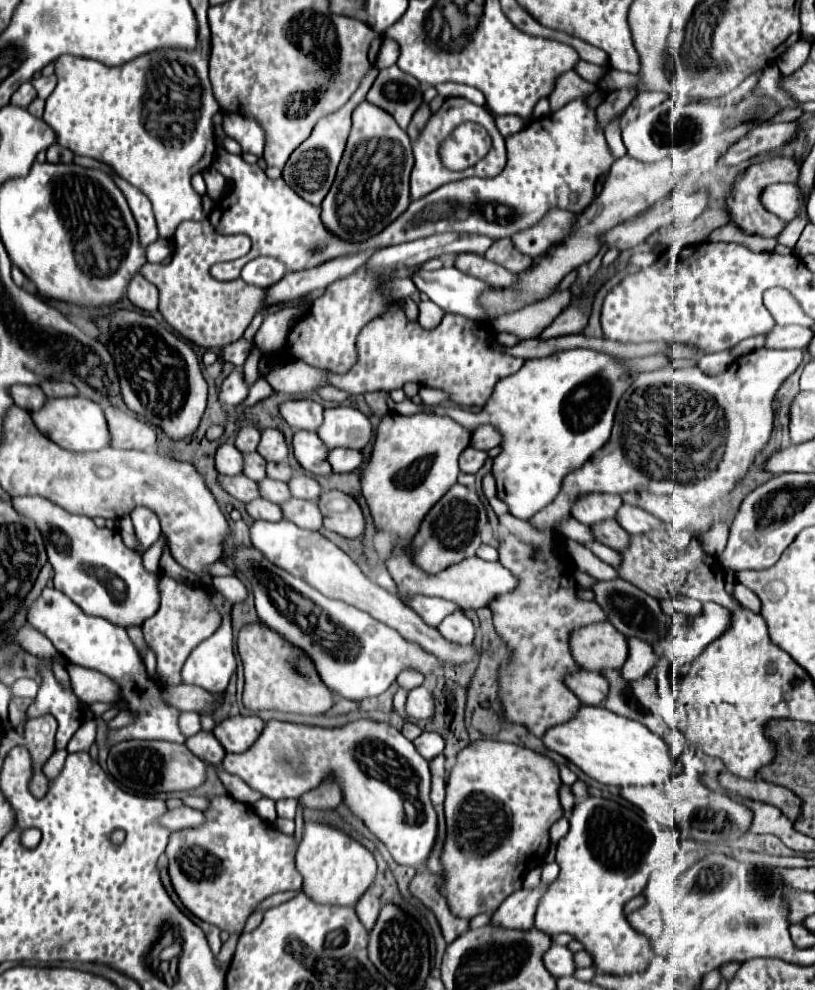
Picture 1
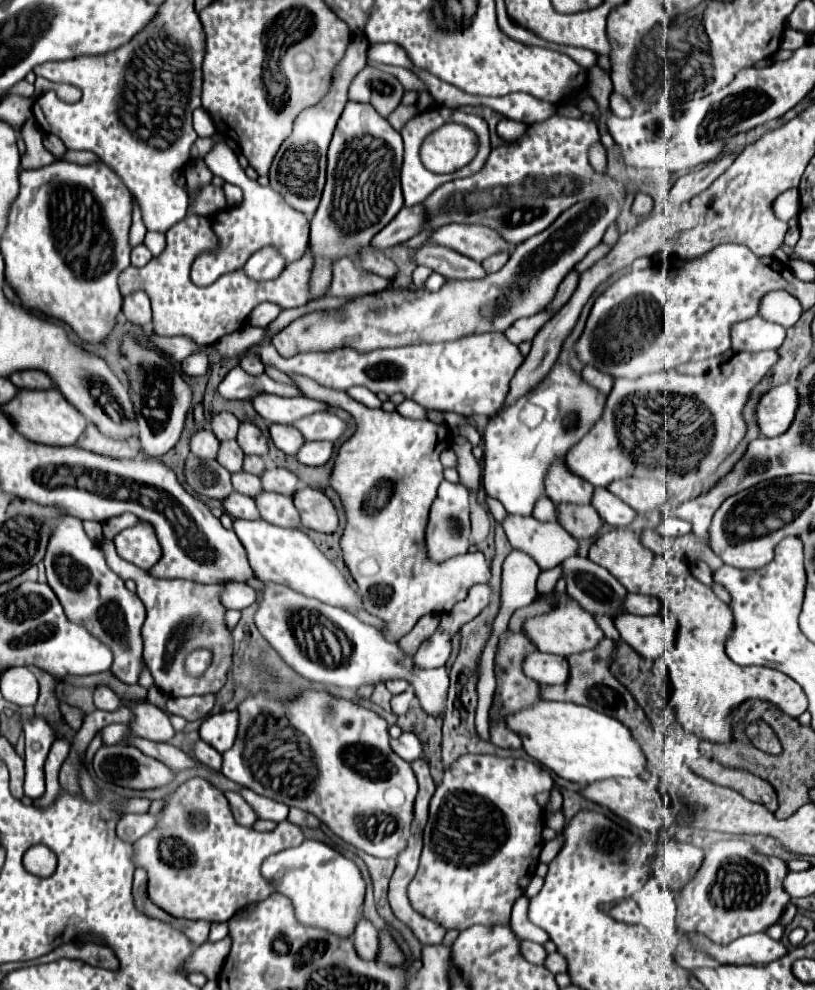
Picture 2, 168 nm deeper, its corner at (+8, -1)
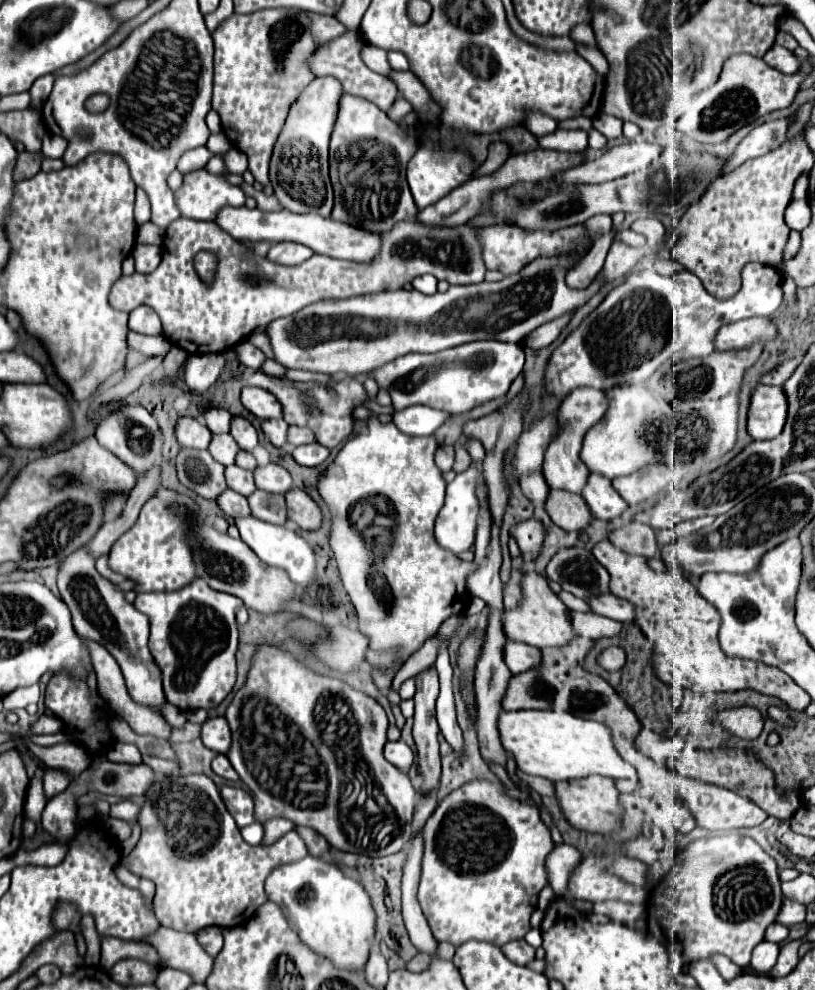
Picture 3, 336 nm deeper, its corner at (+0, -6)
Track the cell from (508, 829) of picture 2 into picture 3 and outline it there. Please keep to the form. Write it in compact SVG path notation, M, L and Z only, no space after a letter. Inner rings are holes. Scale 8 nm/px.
M475 780L451 792L451 796L435 808L423 828L423 838L425 852L419 904L435 940L445 940L453 946L461 946L467 940L485 940L503 946L523 938L531 930L529 918L537 908L537 896L549 884L545 860L553 850L551 834L541 822L537 808L505 796L503 786L497 782Z

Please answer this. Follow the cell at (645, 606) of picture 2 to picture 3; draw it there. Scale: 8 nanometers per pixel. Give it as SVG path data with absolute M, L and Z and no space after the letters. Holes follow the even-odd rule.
M613 594L589 596L589 598L585 598L585 602L589 604L591 612L595 612L599 616L607 616L607 618L619 620L619 622L633 622L635 620L635 608L631 608L631 604L627 600L621 600Z

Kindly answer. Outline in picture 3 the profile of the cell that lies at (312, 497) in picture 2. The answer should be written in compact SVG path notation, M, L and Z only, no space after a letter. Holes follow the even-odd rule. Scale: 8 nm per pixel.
M291 488L285 492L287 502L287 520L295 522L301 530L317 530L321 526L321 510L319 506L299 488Z

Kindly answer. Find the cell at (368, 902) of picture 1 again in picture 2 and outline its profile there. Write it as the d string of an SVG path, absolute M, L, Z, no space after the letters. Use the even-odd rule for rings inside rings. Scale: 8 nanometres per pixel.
M365 917L359 919L355 931L353 931L353 945L355 951L359 953L361 959L373 961L375 959L375 951L379 951L379 943L377 943L377 929L373 927L373 923Z

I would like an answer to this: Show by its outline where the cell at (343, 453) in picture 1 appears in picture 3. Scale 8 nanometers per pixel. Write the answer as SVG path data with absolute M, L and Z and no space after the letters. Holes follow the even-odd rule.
M313 442L313 444L305 444L293 450L293 458L301 464L301 466L319 466L327 460L329 450L323 448L321 444Z

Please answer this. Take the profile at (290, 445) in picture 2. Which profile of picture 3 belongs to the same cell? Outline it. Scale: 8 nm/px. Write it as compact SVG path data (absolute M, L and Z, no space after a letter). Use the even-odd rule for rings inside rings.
M271 418L271 420L261 420L261 430L263 434L269 438L269 442L277 448L281 448L285 444L287 438L287 422L281 418Z

